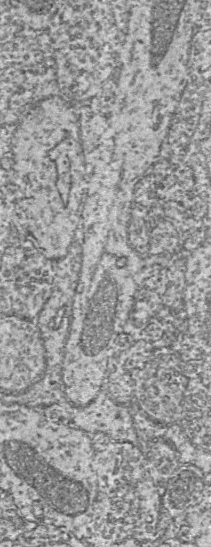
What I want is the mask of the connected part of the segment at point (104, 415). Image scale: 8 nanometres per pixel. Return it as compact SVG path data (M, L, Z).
M102 389L87 406L72 409L67 411L71 421L87 434L103 432L113 442L129 442L139 446L133 425L132 407L116 403L106 389Z

